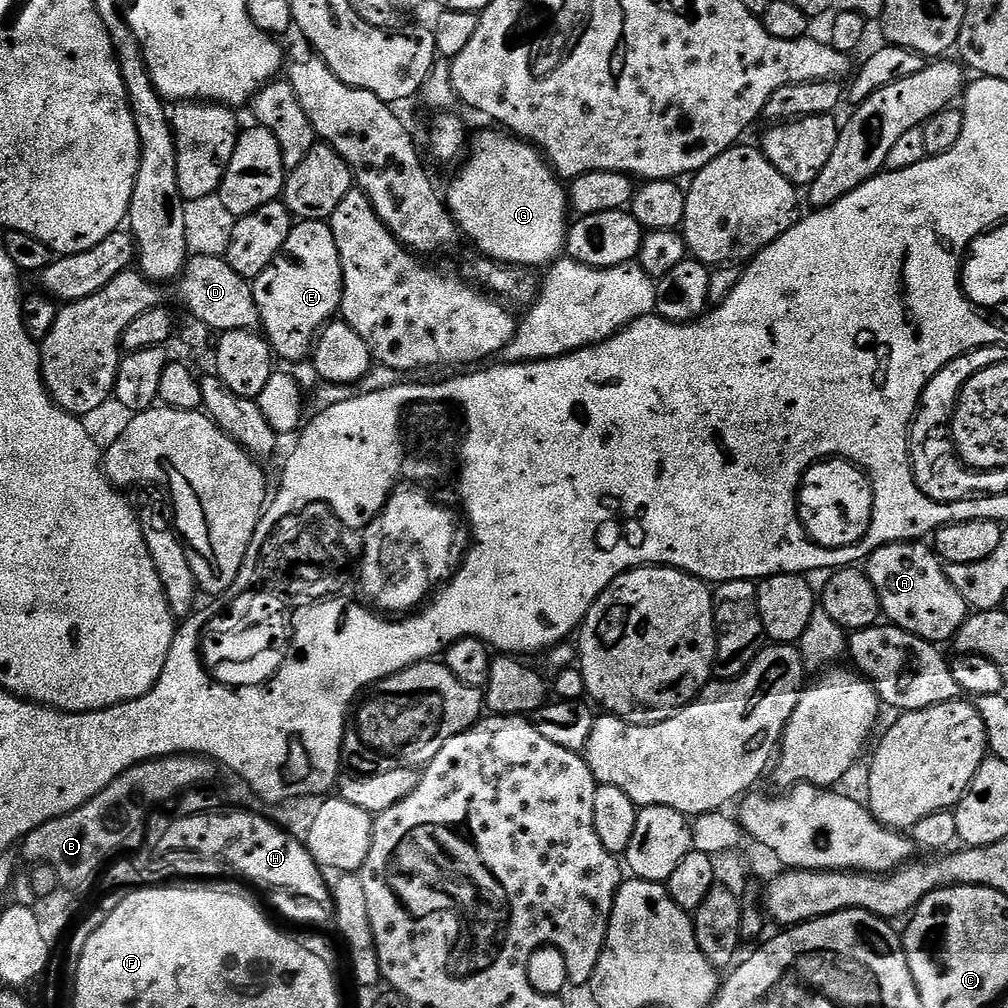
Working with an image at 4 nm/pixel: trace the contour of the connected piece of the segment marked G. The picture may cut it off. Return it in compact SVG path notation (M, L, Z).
M492 131L496 132L480 132L473 138L473 140L471 137L470 147L466 152L466 159L459 165L459 167L461 166L460 173L458 173L448 184L448 196L446 192L448 213L452 215L452 220L455 222L457 229L459 229L463 235L464 232L468 235L469 242L480 251L477 253L479 253L481 257L489 260L497 260L499 264L517 264L519 268L530 268L533 270L543 269L545 266L551 265L566 248L568 229L570 227L570 219L568 220L568 216L570 217L570 205L565 185L562 183L561 177L553 172L551 164L544 159L539 148L534 148L531 144L519 138L513 138L511 135L505 134L503 131Z

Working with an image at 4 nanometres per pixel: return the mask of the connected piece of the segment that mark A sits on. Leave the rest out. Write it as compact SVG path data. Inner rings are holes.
M905 542L903 544L887 544L874 550L866 561L866 571L874 590L880 599L880 606L885 617L893 625L909 631L920 639L928 640L937 646L943 645L943 640L951 641L965 620L970 615L968 603L954 590L950 578L946 578L944 564L935 551L924 542Z

